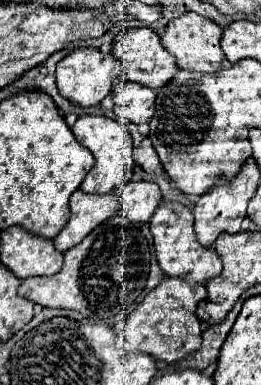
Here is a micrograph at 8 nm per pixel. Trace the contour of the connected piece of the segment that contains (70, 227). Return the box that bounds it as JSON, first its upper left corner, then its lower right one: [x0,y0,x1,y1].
[55,191,119,253]

